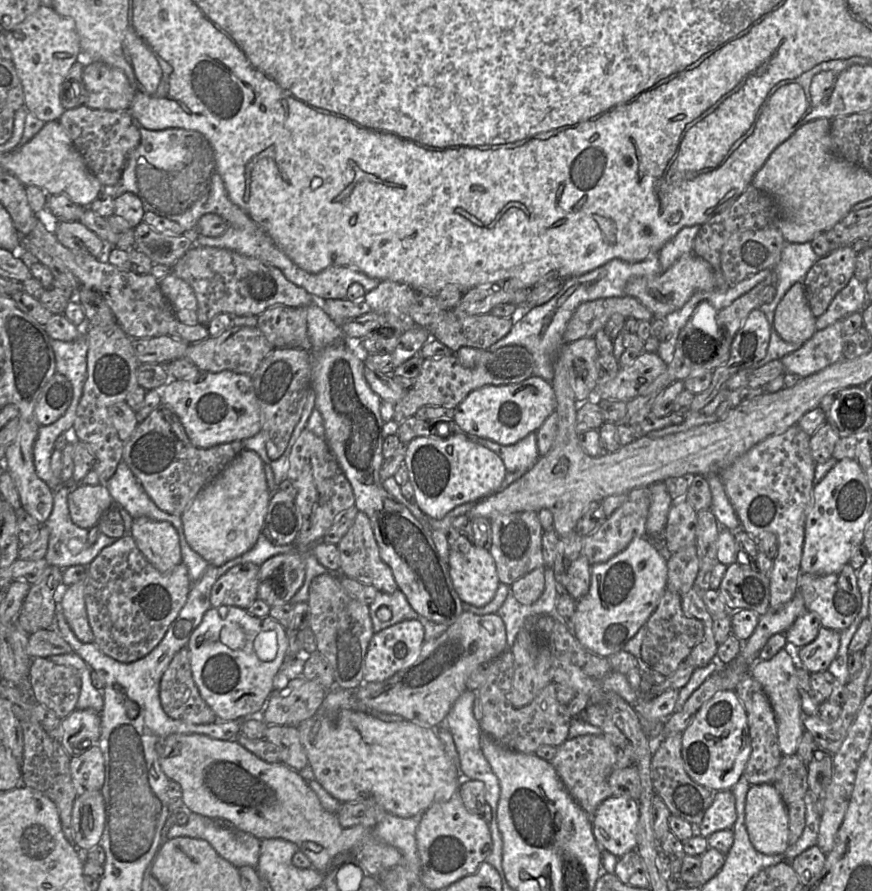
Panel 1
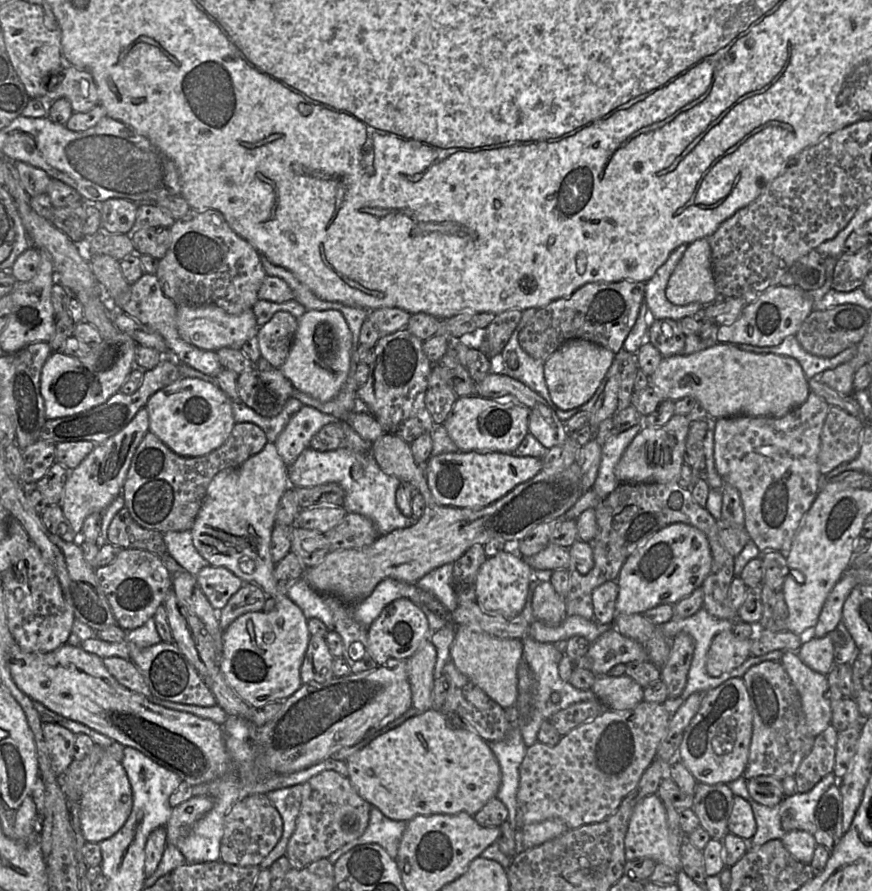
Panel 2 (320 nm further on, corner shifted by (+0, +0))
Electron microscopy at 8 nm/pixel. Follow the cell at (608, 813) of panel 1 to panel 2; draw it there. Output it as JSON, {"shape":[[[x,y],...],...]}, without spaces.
{"shape":[[[657,793],[646,796],[634,807],[625,835],[624,846],[627,861],[650,858],[656,863],[663,863],[677,872],[681,870],[680,856],[674,855],[670,847],[667,811]]]}

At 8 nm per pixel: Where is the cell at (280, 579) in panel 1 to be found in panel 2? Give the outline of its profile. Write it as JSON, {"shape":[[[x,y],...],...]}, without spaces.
{"shape":[[[254,583],[244,585],[229,599],[219,612],[220,627],[224,631],[234,620],[248,612],[261,612],[267,595]]]}

